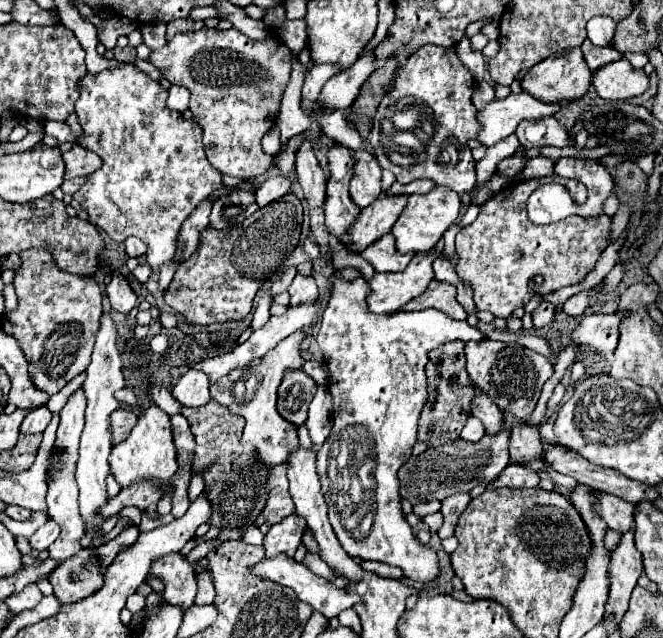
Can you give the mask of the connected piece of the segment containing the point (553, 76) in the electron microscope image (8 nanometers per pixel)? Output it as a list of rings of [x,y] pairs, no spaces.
[[[575,46],[575,48],[561,50],[561,52],[545,58],[545,60],[541,60],[533,68],[529,68],[527,74],[523,76],[521,86],[525,92],[531,92],[531,96],[535,96],[543,102],[571,102],[571,100],[581,98],[589,90],[591,70],[583,58],[581,48]]]

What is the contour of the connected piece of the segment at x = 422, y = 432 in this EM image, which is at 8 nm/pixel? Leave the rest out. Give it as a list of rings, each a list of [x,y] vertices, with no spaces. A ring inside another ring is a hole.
[[[451,340],[431,350],[427,364],[427,394],[429,396],[419,418],[417,440],[427,442],[433,448],[459,440],[459,434],[471,416],[471,402],[475,398],[475,386],[465,372],[465,354],[461,340]]]

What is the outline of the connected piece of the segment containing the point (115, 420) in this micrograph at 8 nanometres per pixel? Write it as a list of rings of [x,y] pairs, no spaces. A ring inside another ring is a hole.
[[[117,408],[115,412],[111,412],[111,436],[113,436],[111,444],[117,446],[119,442],[123,442],[133,430],[137,420],[139,416],[131,408]]]

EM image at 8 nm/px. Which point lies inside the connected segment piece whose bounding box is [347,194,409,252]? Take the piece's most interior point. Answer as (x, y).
(378, 219)

